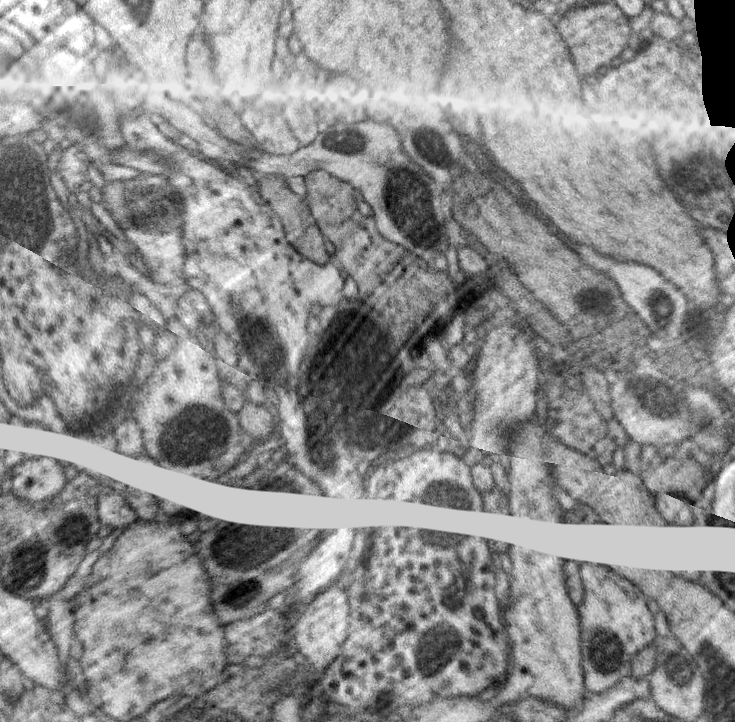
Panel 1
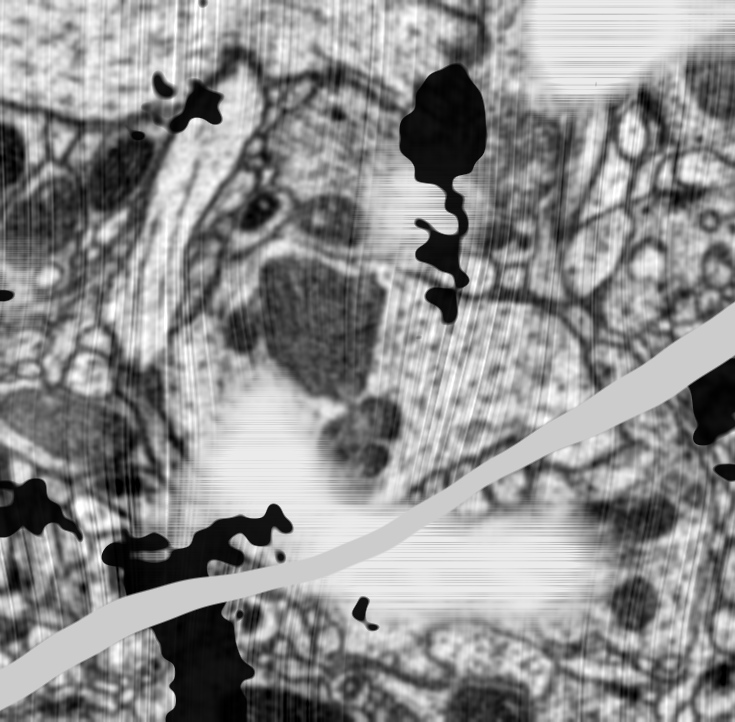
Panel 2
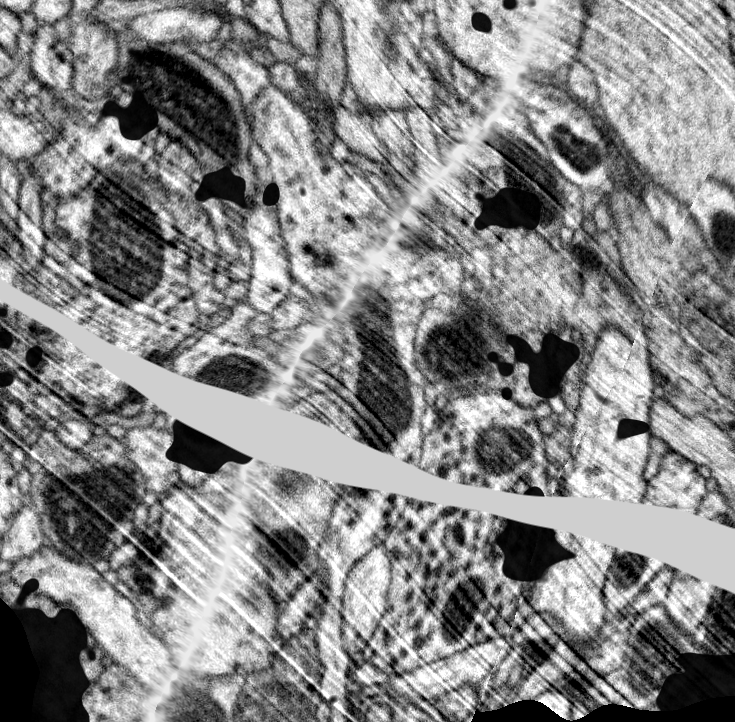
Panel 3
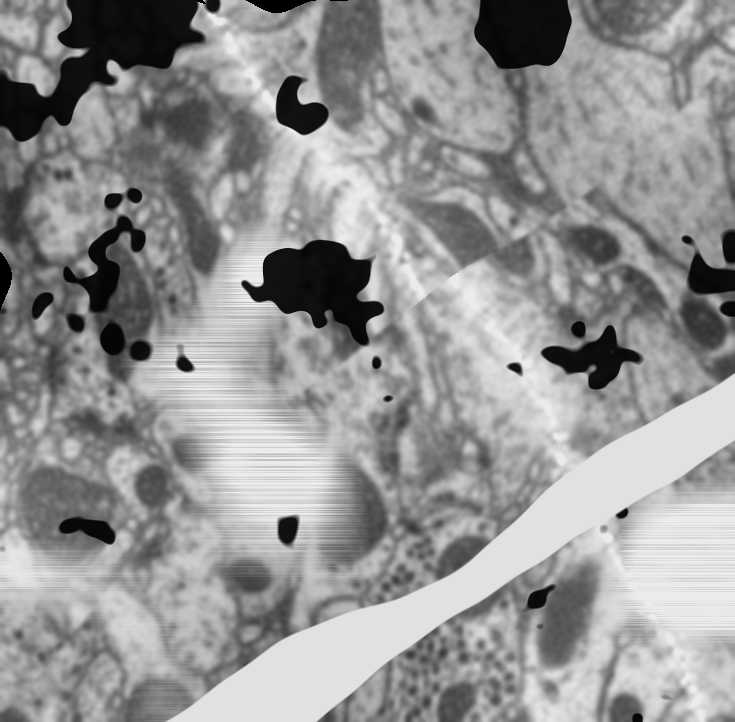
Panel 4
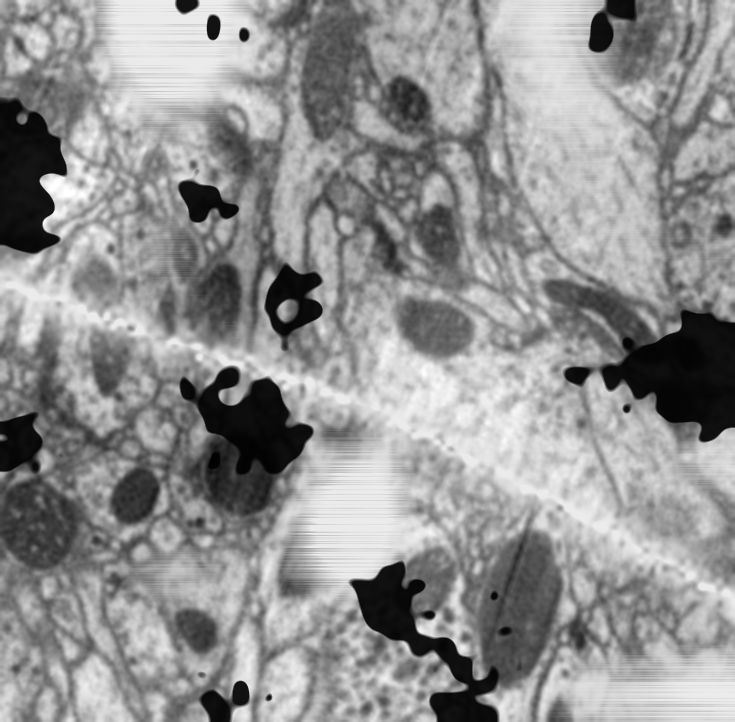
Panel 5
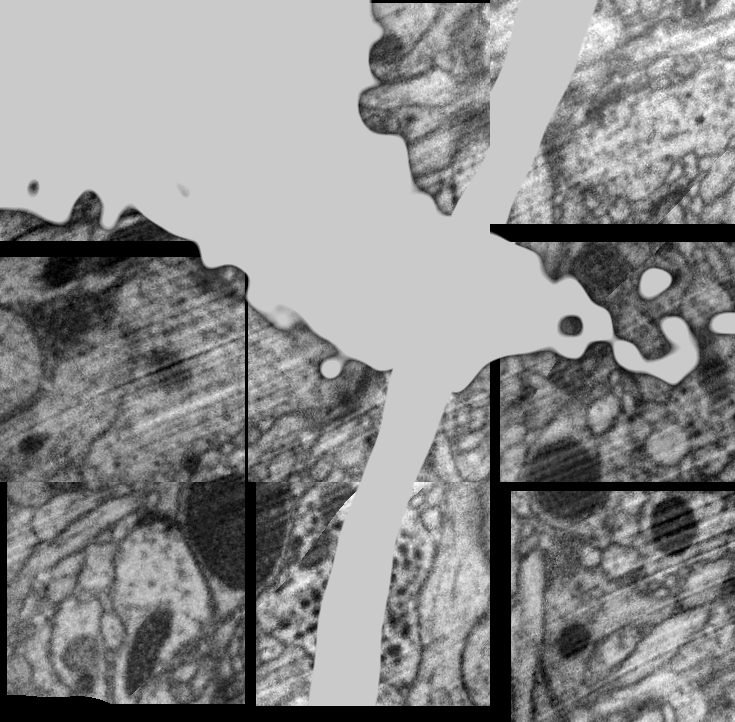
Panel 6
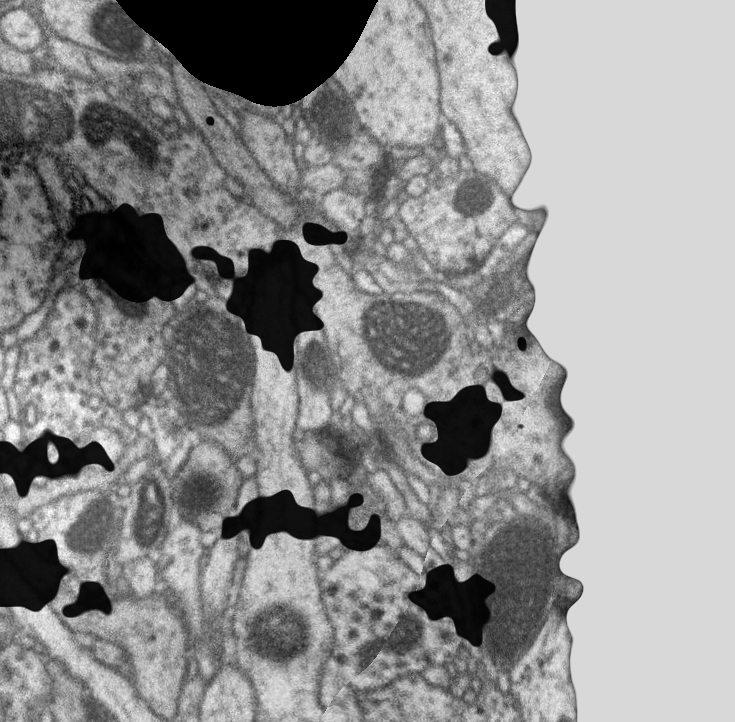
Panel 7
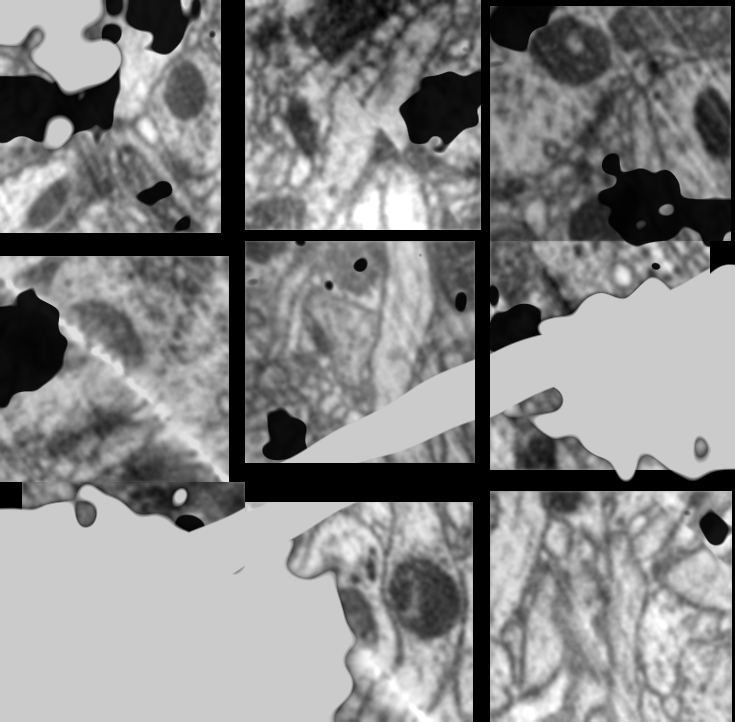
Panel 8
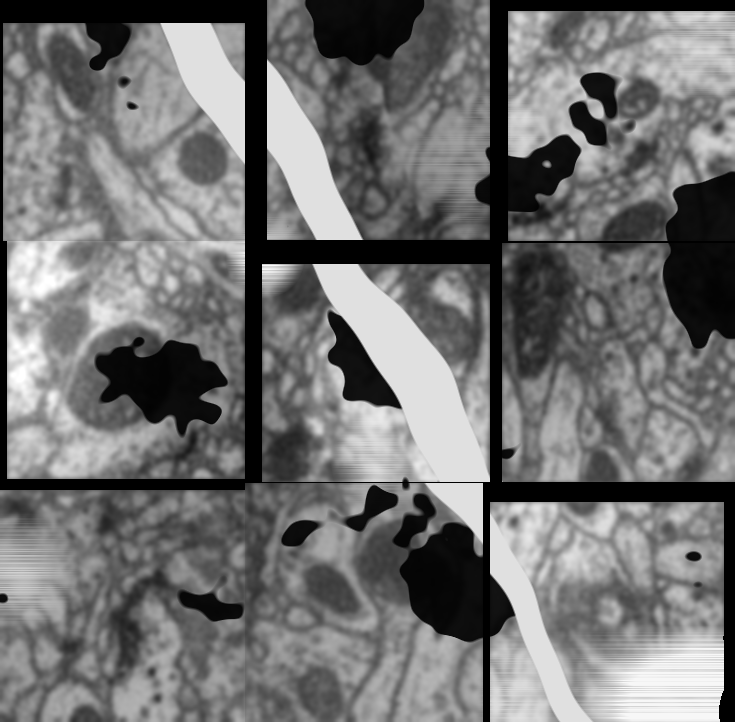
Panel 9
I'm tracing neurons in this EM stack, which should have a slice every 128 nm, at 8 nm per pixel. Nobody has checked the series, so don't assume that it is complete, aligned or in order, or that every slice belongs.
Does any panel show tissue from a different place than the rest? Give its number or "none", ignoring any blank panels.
2

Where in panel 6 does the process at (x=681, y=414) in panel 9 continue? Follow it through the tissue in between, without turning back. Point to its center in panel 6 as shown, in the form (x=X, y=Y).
(x=666, y=445)

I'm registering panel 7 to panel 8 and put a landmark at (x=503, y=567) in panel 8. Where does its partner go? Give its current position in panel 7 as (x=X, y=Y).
(x=195, y=609)

